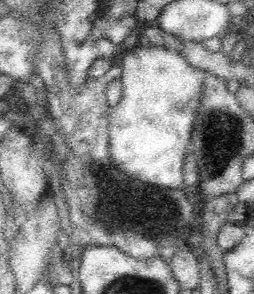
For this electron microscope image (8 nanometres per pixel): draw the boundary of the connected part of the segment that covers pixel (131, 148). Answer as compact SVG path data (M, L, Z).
M152 45L148 48L137 46L126 51L122 59L122 97L108 112L108 149L111 162L123 174L133 176L139 182L181 190L184 186L183 164L190 148L191 129L195 113L202 97L204 71L193 68L185 57L164 46Z

